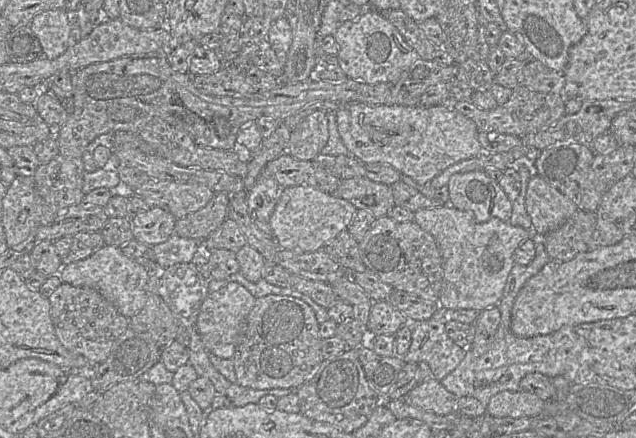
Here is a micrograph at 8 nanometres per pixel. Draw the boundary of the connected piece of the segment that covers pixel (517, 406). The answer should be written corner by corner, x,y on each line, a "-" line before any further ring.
501,391
492,396
486,413
495,417
537,417
545,408
545,400
528,391

